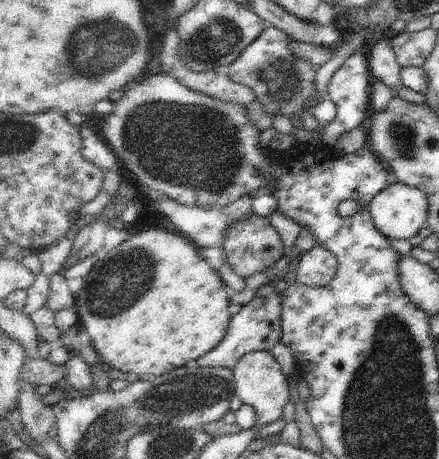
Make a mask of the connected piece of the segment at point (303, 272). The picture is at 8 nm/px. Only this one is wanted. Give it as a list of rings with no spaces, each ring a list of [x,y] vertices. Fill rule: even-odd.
[[[317,244],[315,248],[302,255],[296,270],[299,284],[309,287],[330,285],[338,275],[340,257],[326,246]]]

